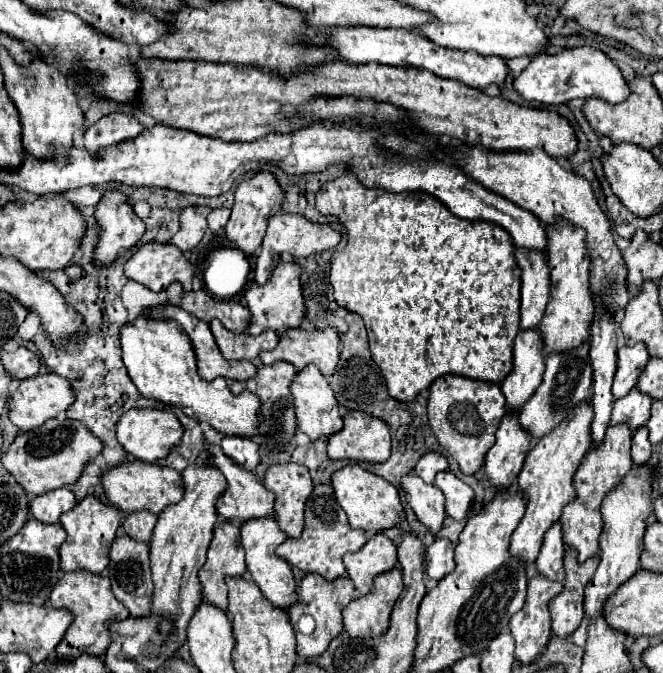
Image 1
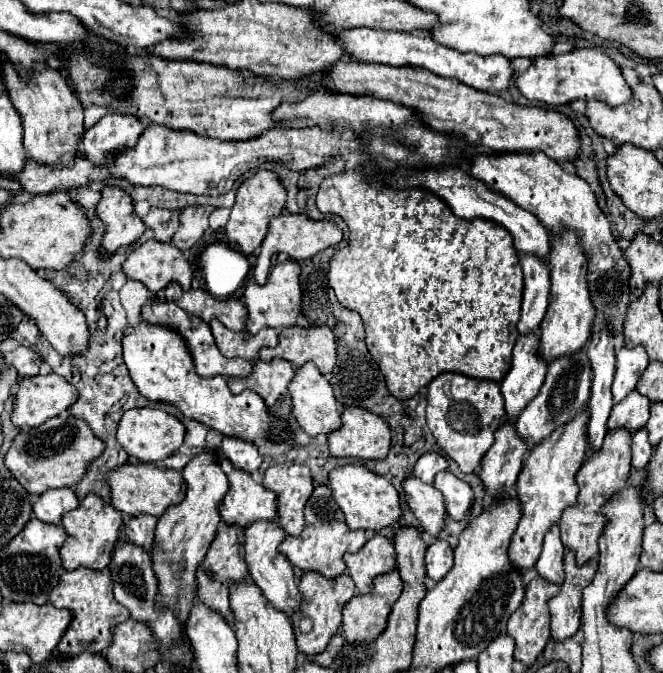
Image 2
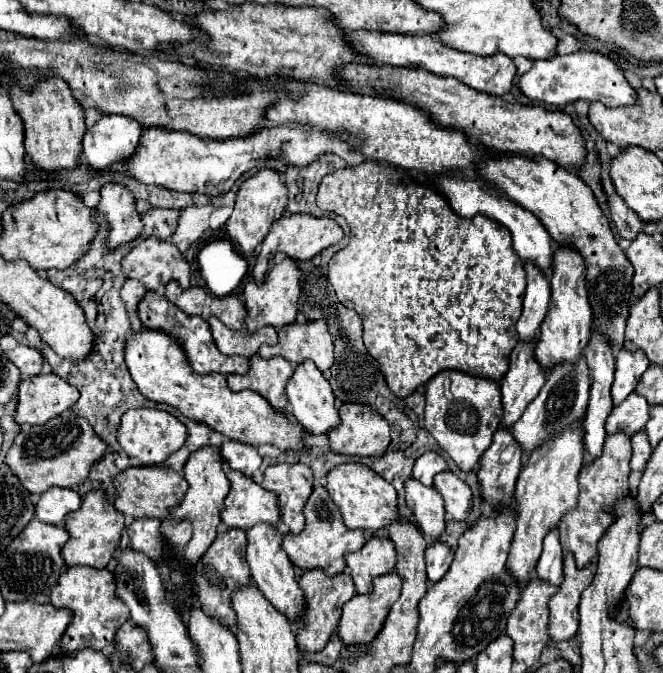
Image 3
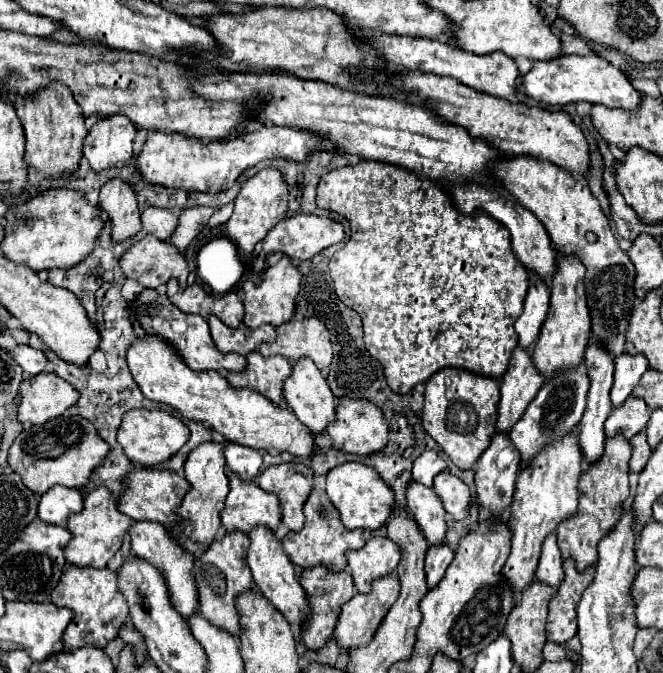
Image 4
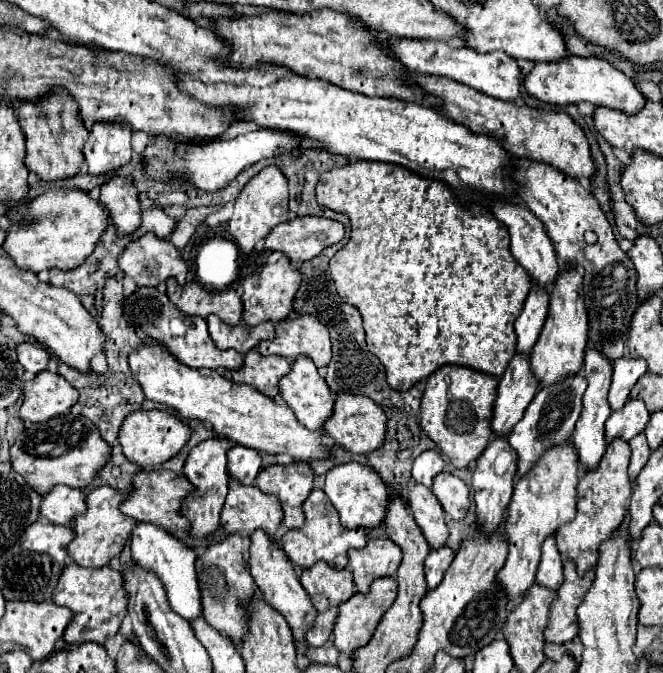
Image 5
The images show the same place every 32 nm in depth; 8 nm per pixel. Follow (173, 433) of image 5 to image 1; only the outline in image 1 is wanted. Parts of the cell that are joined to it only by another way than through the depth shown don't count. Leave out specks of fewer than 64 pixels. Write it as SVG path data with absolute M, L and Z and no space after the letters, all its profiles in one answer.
M132 408L120 416L116 426L116 438L122 444L122 448L130 456L142 462L158 462L166 458L170 450L180 444L182 434L184 434L184 428L174 414L164 410L154 410L154 408Z

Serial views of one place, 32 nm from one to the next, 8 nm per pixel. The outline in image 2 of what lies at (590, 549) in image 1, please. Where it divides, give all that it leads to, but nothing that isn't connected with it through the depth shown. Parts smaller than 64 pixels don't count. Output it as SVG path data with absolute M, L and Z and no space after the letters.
M612 430L606 434L604 444L600 452L592 454L580 468L576 482L580 488L578 502L576 506L568 508L564 516L560 518L560 534L562 534L562 544L564 548L572 550L576 554L576 562L582 566L588 560L592 560L598 554L598 538L602 536L606 528L606 516L602 514L602 506L612 500L618 492L622 492L628 484L628 474L630 474L630 434L626 430Z

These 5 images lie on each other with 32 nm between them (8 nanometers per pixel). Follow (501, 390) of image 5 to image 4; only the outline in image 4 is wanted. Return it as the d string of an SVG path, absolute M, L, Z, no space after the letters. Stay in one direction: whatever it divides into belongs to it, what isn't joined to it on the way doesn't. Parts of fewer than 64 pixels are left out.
M516 348L510 358L510 366L500 380L500 400L496 416L496 432L510 432L512 424L520 420L530 400L542 388L544 378L536 372L530 352Z

